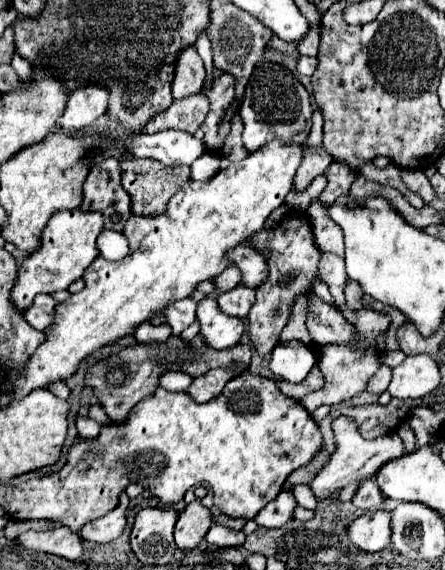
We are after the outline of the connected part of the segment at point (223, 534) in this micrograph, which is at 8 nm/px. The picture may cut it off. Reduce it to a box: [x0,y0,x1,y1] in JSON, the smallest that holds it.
[206,524,246,548]

